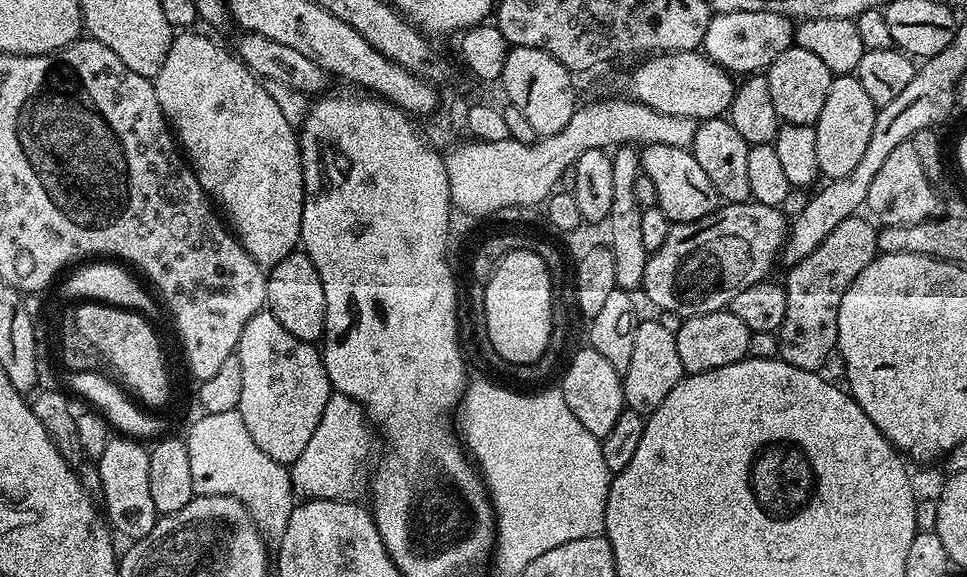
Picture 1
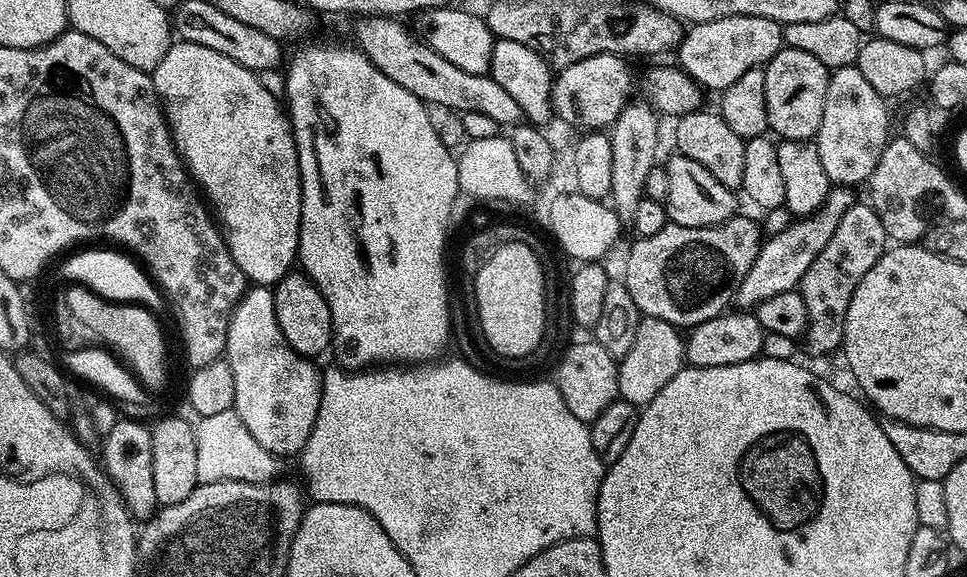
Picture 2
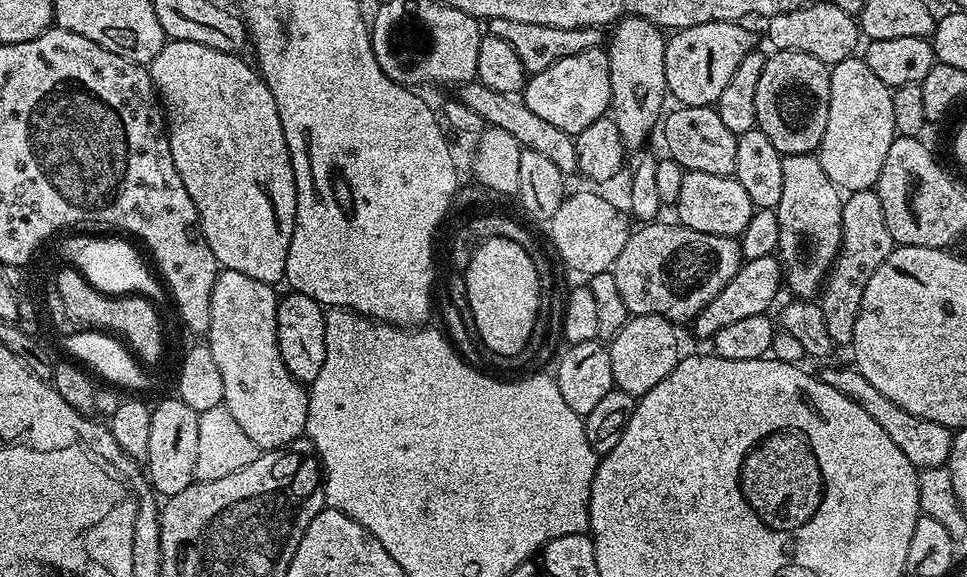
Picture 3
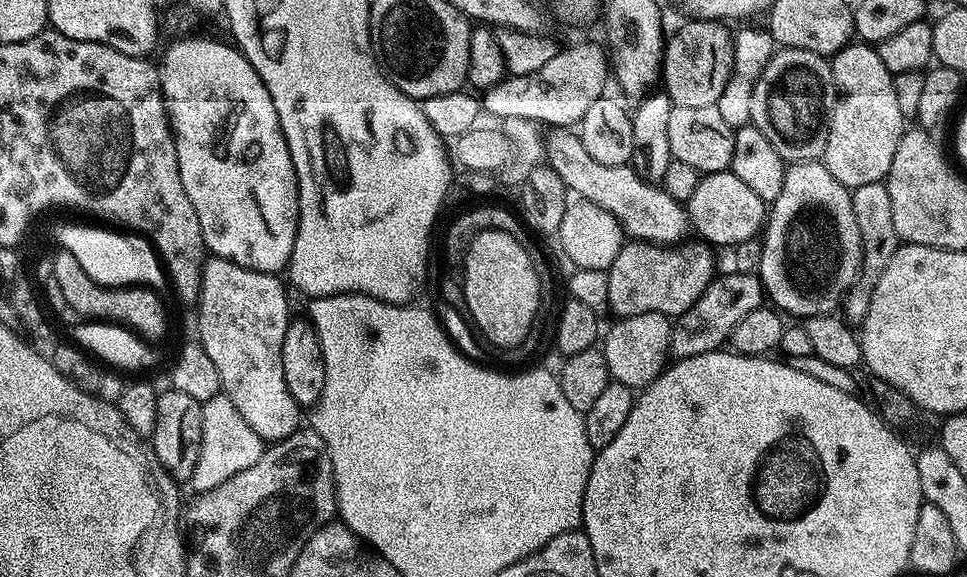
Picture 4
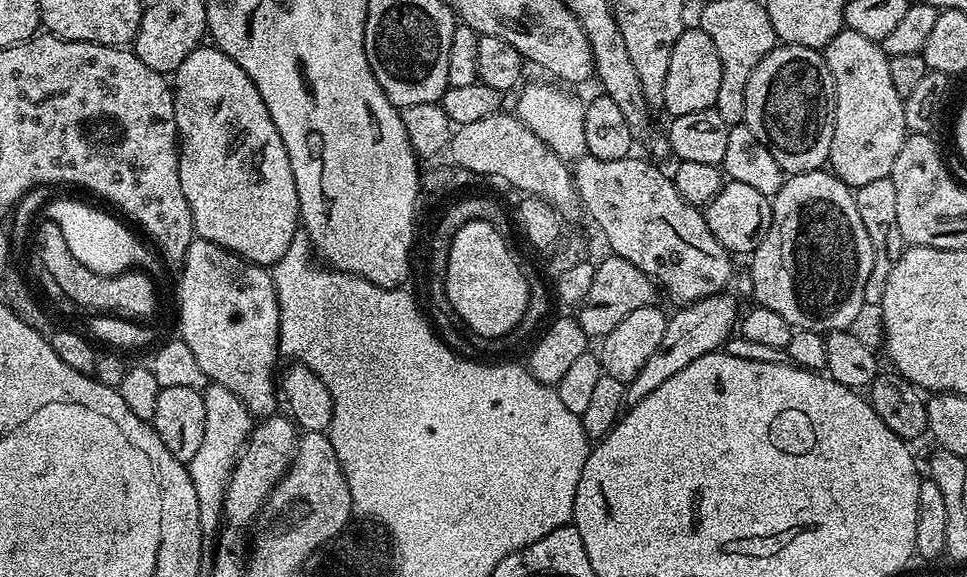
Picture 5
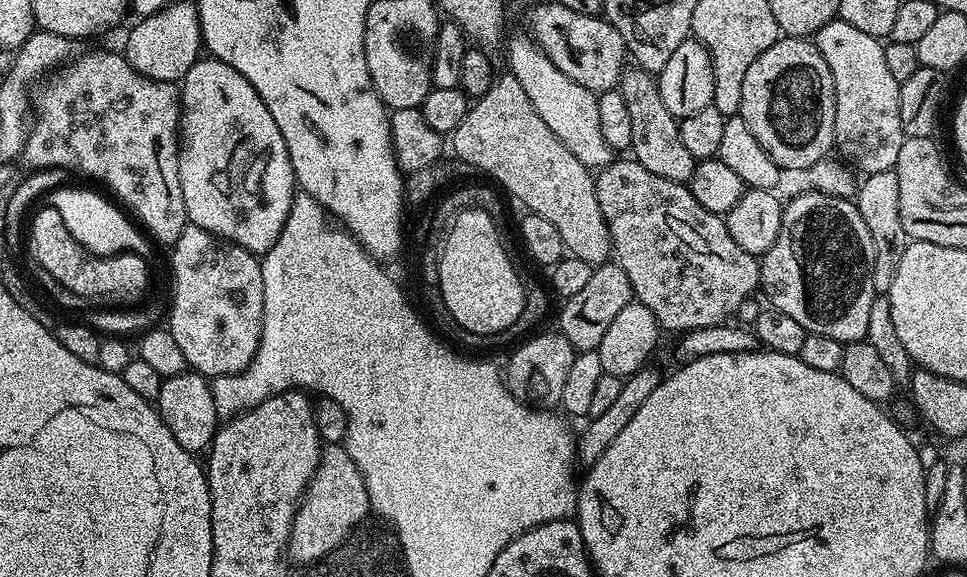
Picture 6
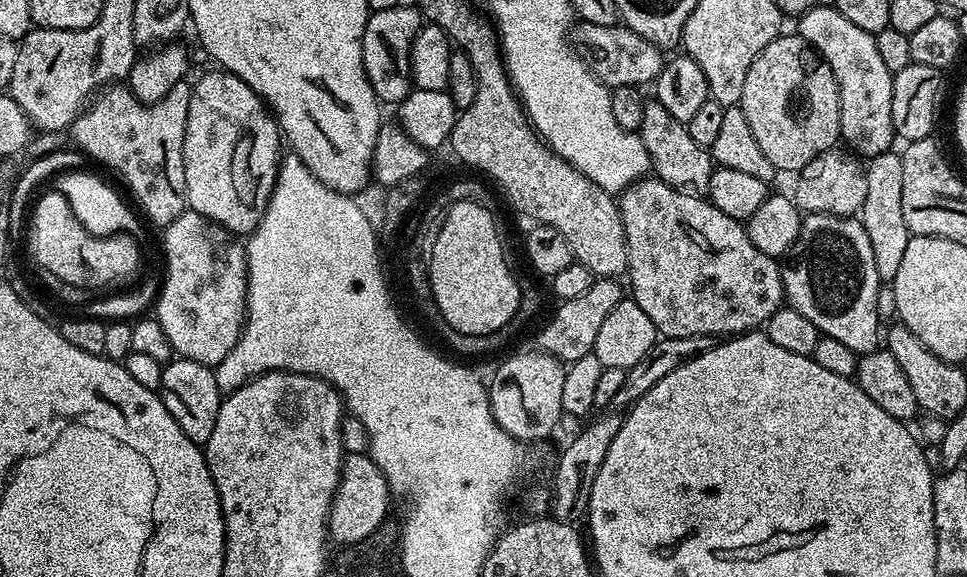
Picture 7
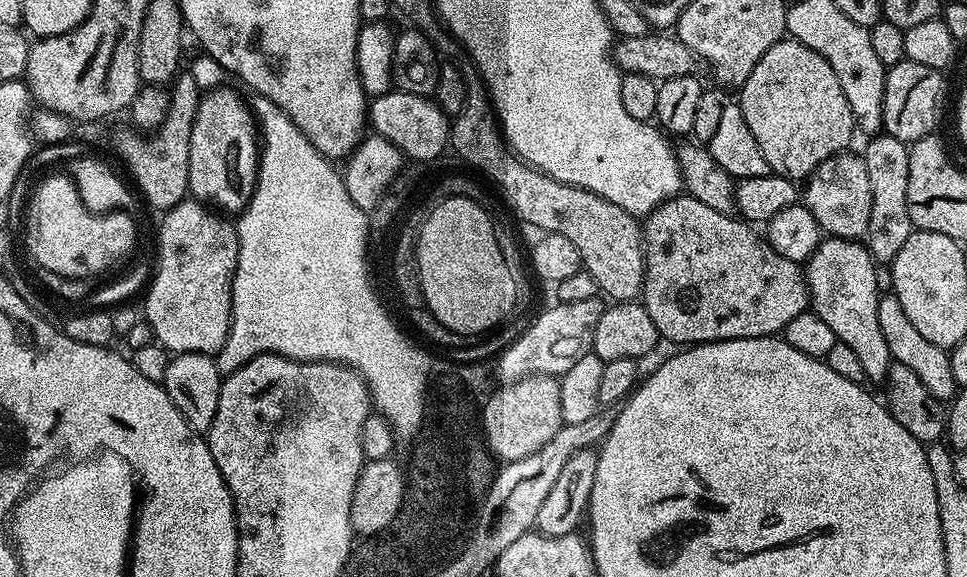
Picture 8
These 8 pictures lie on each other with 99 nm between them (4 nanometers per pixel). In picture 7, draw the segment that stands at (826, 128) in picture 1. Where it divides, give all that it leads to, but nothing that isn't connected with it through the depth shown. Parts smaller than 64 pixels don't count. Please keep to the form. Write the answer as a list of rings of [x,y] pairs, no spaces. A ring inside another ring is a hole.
[[[835,6],[815,8],[804,12],[798,18],[798,34],[816,53],[830,66],[840,91],[840,140],[857,157],[871,158],[889,151],[893,147],[892,140],[897,139],[892,117],[892,77],[893,72],[886,70],[882,58],[878,55],[876,37],[873,33],[854,26]]]

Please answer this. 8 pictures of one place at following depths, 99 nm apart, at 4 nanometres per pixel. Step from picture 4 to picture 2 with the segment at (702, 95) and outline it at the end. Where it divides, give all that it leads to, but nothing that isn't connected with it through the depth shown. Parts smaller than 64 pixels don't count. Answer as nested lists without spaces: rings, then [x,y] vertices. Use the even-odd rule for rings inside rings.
[[[727,16],[705,24],[691,25],[678,45],[678,64],[701,89],[723,90],[738,82],[746,70],[767,65],[783,47],[784,29],[776,20],[757,16]]]

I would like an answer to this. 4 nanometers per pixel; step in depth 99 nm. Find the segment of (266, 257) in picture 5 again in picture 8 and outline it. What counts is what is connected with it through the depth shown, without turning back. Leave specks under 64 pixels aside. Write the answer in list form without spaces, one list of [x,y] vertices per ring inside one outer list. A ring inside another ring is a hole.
[[[228,87],[205,91],[200,97],[198,114],[194,114],[190,130],[188,191],[209,206],[225,208],[220,210],[236,214],[248,203],[252,191],[256,189],[258,125],[249,101],[244,101]]]

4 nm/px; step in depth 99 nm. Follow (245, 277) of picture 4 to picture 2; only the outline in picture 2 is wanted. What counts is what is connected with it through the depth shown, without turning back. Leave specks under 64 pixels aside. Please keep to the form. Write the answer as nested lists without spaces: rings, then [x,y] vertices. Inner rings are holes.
[[[249,287],[237,302],[228,323],[224,356],[234,372],[234,411],[254,434],[254,442],[271,455],[295,457],[303,452],[318,418],[322,372],[286,342],[274,314],[271,287]]]

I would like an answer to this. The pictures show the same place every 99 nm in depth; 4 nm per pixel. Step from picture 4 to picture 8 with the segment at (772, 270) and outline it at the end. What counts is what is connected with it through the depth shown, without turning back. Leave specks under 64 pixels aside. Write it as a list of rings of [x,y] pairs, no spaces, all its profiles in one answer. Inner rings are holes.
[[[828,236],[821,239],[814,254],[806,262],[806,279],[810,308],[834,330],[839,343],[850,346],[858,358],[862,358],[864,375],[869,381],[883,385],[888,378],[888,367],[894,363],[890,346],[882,338],[878,327],[878,302],[881,292],[876,288],[875,276],[878,265],[871,252],[859,239],[843,240]]]

